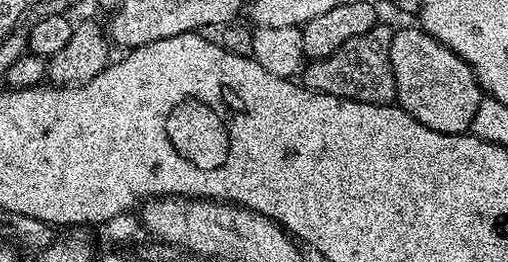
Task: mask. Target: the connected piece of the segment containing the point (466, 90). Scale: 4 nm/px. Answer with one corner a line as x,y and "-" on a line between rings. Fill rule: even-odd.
419,25
397,29
390,40
390,64
394,68
396,102
418,124
443,134
467,134
471,131
474,112
482,97
475,72
446,44
434,40

